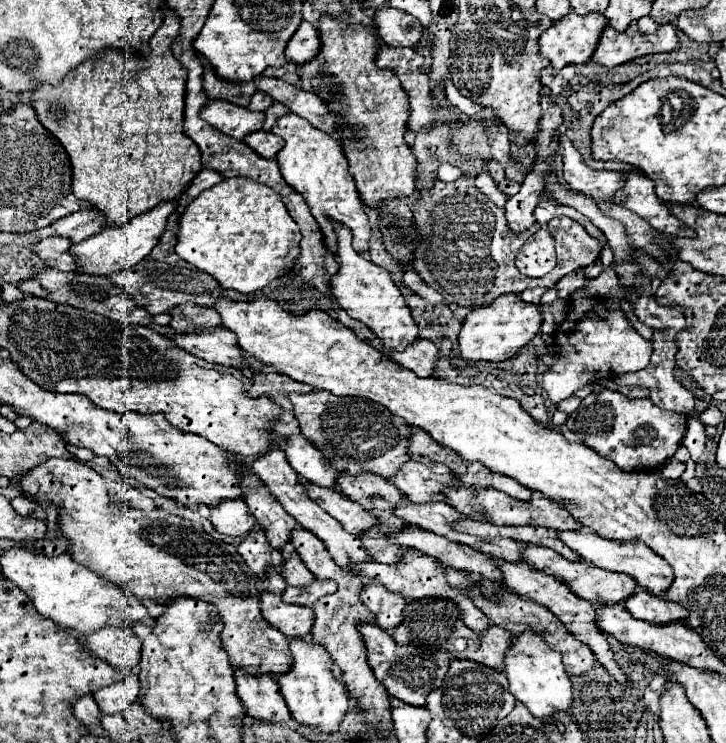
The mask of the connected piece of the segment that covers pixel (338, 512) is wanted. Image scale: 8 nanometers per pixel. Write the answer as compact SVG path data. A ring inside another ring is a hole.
M308 482L304 484L304 490L324 512L336 518L344 526L344 530L352 534L360 534L378 522L378 518L372 512L364 510L362 506L358 506L358 502L352 502L344 494L338 494L334 488L324 488Z

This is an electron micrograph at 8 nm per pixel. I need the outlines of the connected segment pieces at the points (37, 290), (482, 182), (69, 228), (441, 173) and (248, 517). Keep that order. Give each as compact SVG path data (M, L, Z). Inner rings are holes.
M22 280L18 282L18 288L26 294L32 294L32 296L42 296L42 298L48 297L48 291L42 290L42 286L36 282L36 280Z
M482 171L479 173L477 180L475 180L475 185L495 205L498 207L504 207L507 197L494 184L494 180L488 171Z
M82 210L54 222L52 234L66 236L72 242L82 242L84 238L100 232L104 226L106 226L106 218L98 210Z
M449 163L441 164L438 168L437 177L443 182L455 181L459 177L459 168L450 165Z
M236 498L210 508L210 522L222 534L244 536L254 528L256 518L250 514L246 502L242 498Z

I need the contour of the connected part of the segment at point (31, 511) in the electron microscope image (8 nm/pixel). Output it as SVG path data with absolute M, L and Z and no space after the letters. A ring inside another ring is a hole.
M18 496L11 500L11 505L14 510L18 511L18 514L24 517L33 517L40 518L42 520L47 519L46 512L42 509L42 507L25 498L23 496Z

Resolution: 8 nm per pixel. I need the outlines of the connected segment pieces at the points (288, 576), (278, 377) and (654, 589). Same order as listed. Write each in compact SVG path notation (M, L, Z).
M290 542L282 548L282 556L284 556L284 564L282 564L280 574L288 584L306 586L306 584L310 584L314 580L314 576L310 574L310 570L302 562L302 558L298 558L298 552L292 548Z
M256 372L252 376L252 388L248 394L256 396L272 396L272 394L290 394L290 392L312 392L312 386L306 386L302 382L294 382L282 374L276 372Z
M566 530L566 532L556 532L556 534L558 534L558 538L562 538L562 542L568 548L572 548L584 560L588 560L588 562L592 562L592 564L596 564L600 568L612 570L612 572L628 574L640 586L644 586L648 592L652 592L656 596L662 596L666 592L666 586L670 586L672 580L674 580L672 568L666 562L662 562L662 558L658 554L654 554L642 542L626 542L626 544L620 544L620 542L612 542L612 540L606 540L606 538L598 536L598 534L584 532L584 530Z

